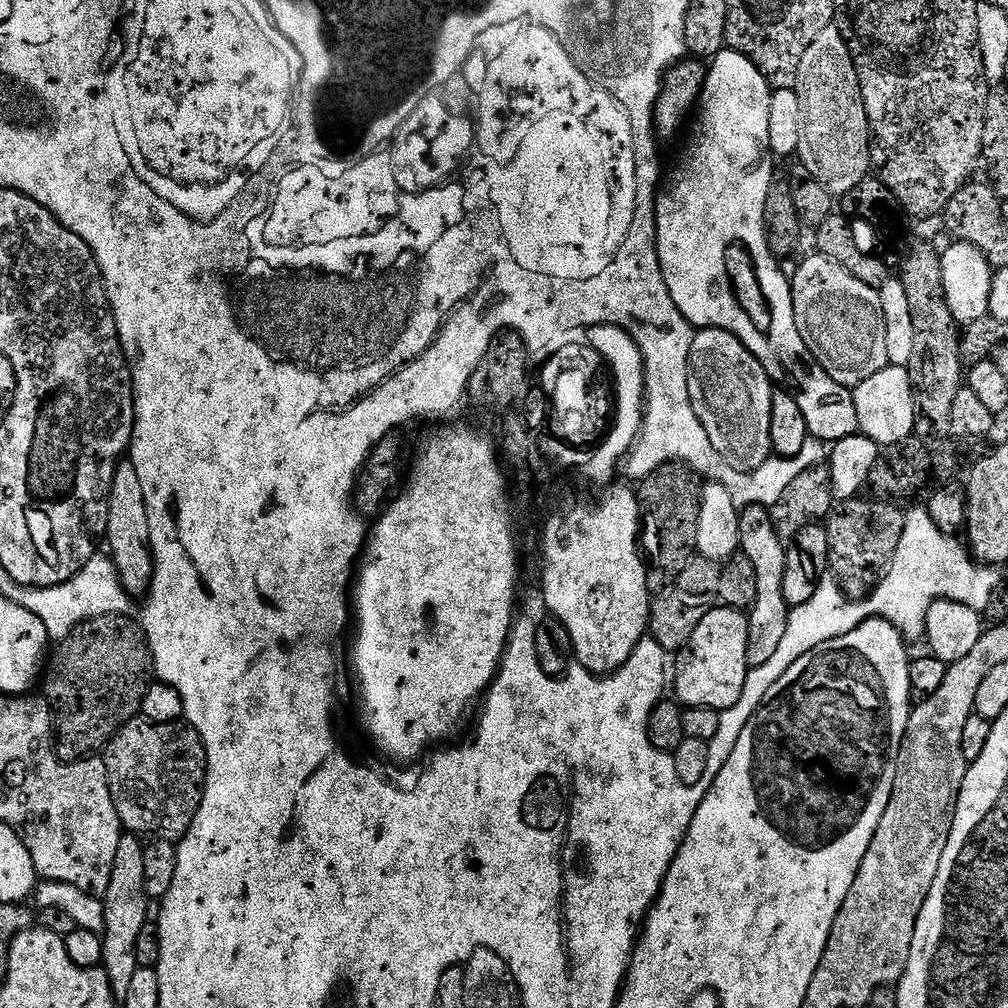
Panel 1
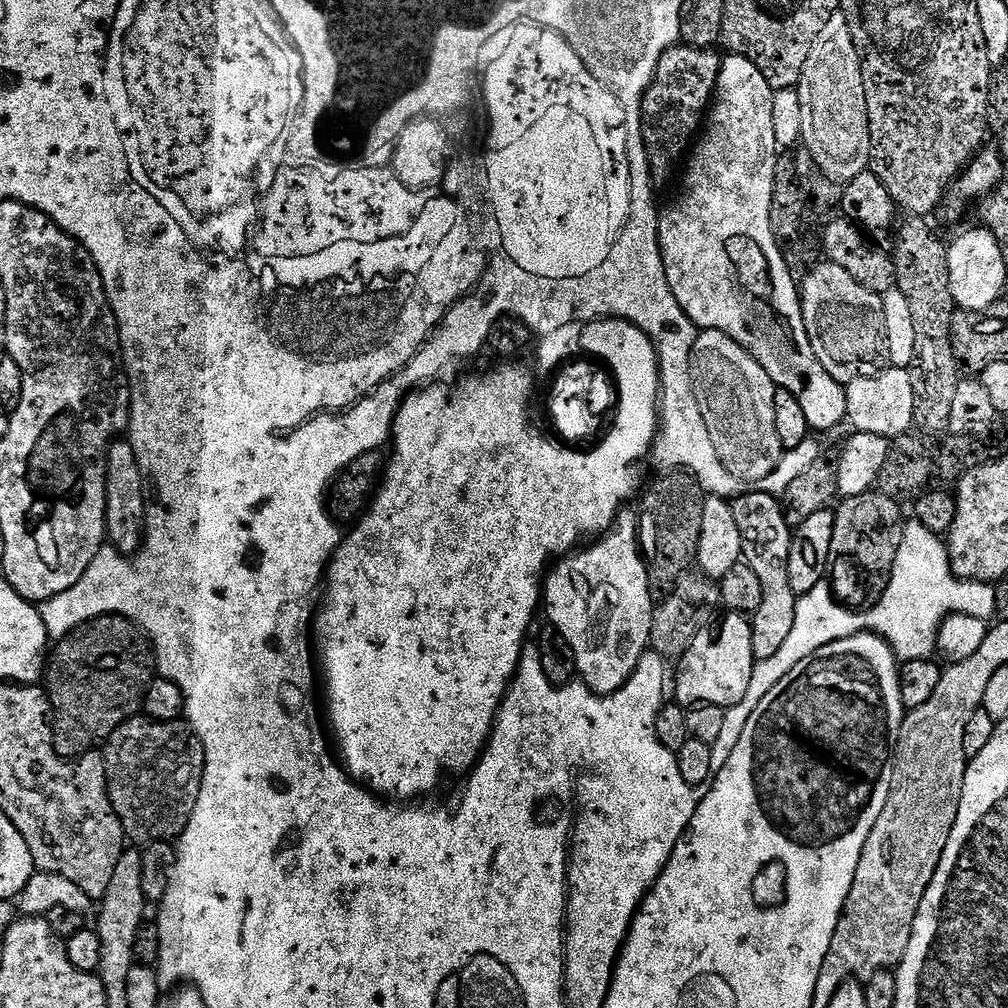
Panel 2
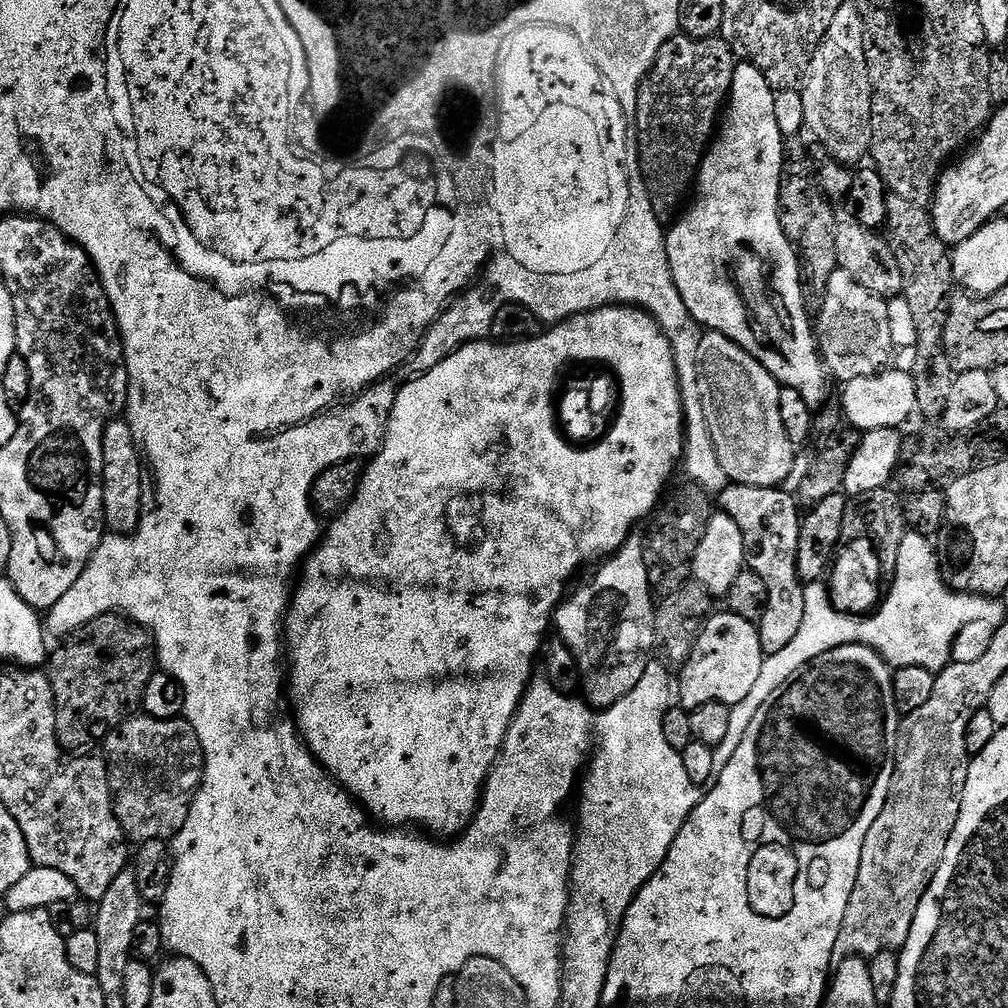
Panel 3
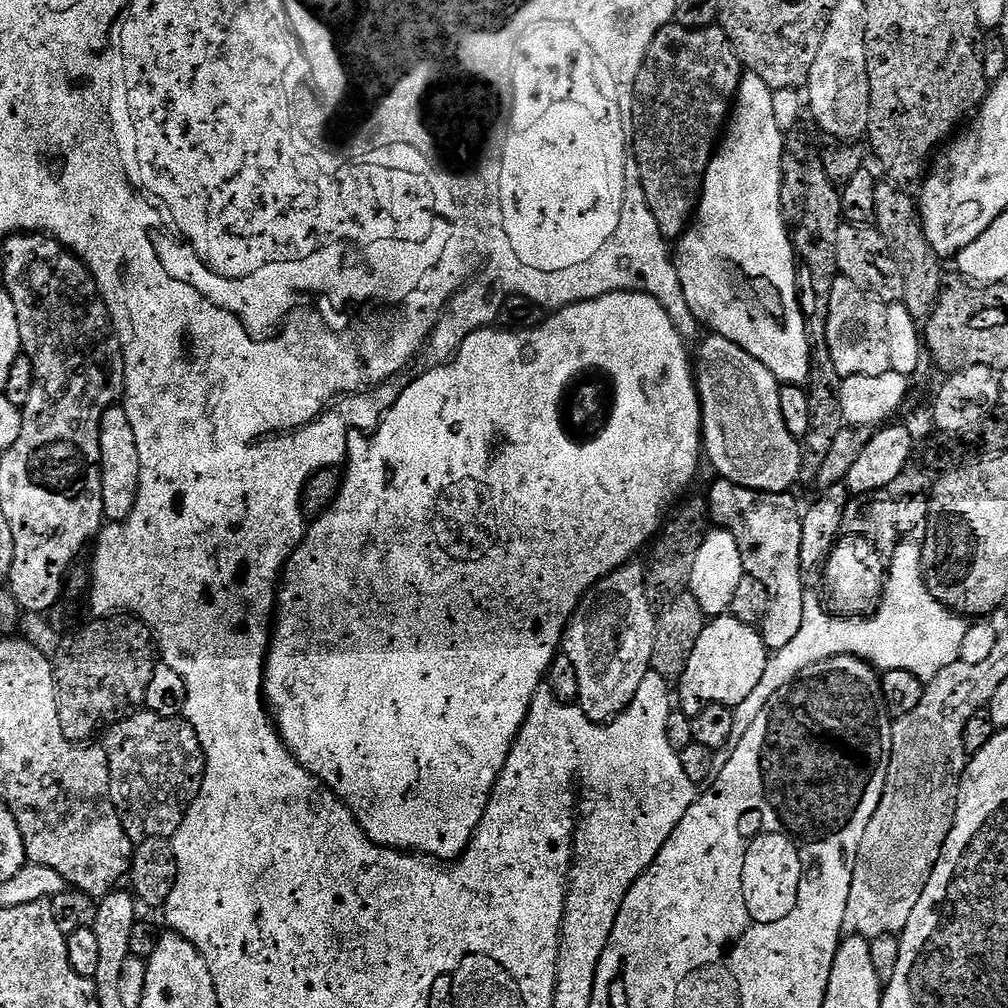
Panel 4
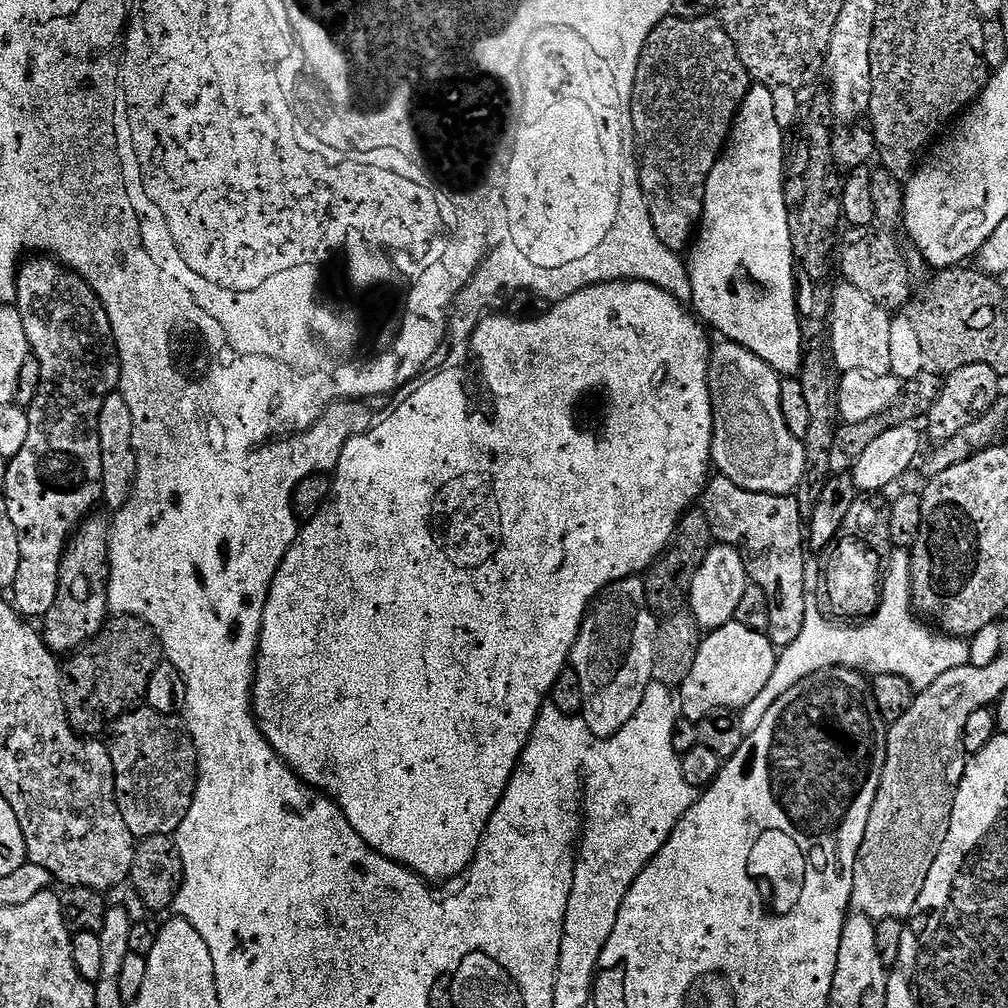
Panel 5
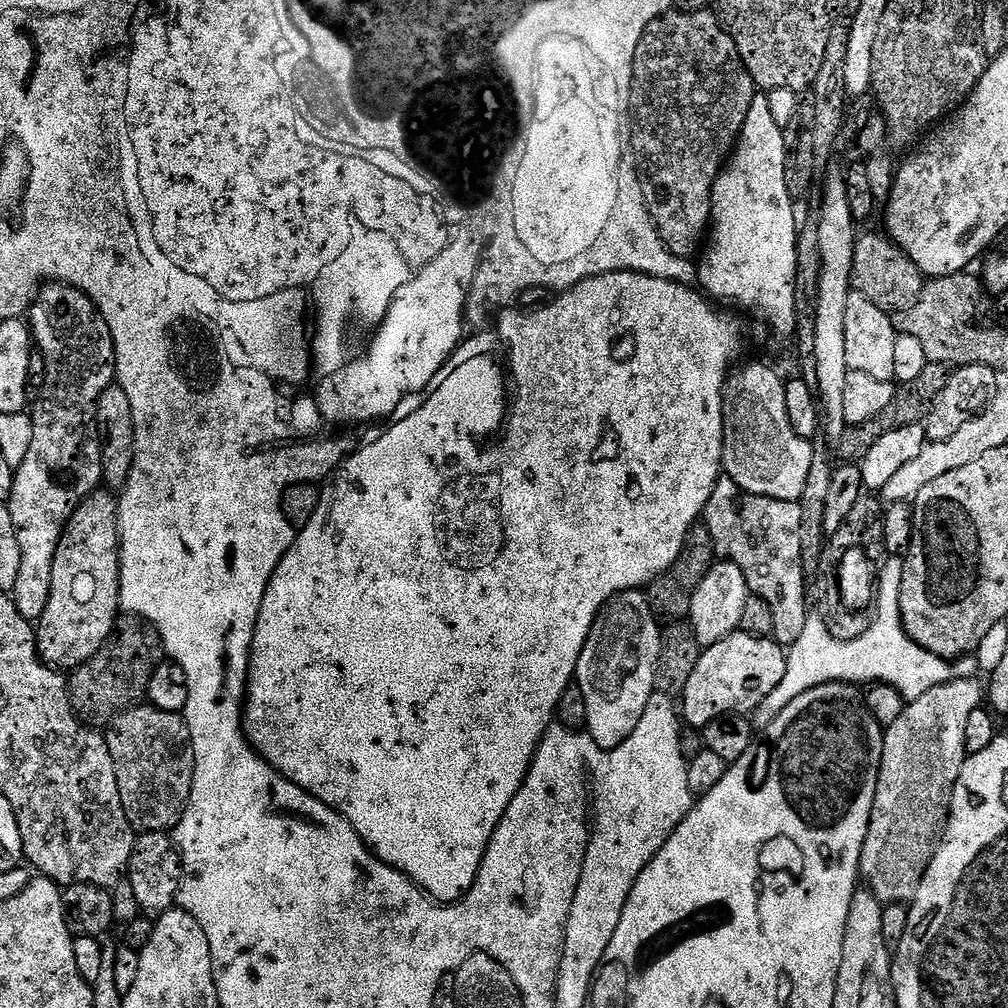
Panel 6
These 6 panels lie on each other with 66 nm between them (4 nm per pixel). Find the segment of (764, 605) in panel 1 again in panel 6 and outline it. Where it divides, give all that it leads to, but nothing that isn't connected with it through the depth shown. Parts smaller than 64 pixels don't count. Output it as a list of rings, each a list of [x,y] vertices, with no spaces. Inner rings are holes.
[[[721,475],[710,494],[710,502],[706,502],[704,507],[702,523],[710,530],[717,557],[721,561],[738,566],[738,570],[742,570],[746,578],[749,593],[762,598],[762,602],[770,606],[774,614],[771,639],[781,646],[791,646],[798,642],[798,638],[802,638],[802,630],[806,630],[806,622],[810,615],[810,596],[807,591],[804,593],[806,573],[802,562],[802,510],[799,503],[743,492],[729,476]]]

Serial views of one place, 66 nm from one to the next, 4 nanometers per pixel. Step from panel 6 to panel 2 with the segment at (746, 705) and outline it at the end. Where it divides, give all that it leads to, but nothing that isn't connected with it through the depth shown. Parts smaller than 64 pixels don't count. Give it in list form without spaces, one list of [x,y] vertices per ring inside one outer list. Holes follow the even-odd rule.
[[[725,611],[723,615],[721,620],[713,619],[700,629],[694,642],[690,642],[690,646],[675,665],[677,668],[674,700],[685,710],[695,708],[698,704],[713,704],[725,710],[735,709],[750,690],[750,678],[758,663],[752,645],[752,625],[747,615],[729,611]]]

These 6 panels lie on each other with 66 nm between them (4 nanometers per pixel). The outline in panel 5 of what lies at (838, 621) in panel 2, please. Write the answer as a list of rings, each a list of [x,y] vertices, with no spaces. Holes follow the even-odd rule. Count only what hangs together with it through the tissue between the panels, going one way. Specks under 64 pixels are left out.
[[[896,550],[891,553],[890,559],[892,561],[889,564],[887,561],[886,575],[882,580],[879,607],[871,618],[855,626],[845,626],[829,618],[815,596],[806,595],[806,622],[802,626],[802,634],[798,634],[798,638],[794,638],[794,642],[790,642],[790,646],[783,648],[777,655],[774,674],[758,698],[739,709],[745,734],[758,730],[766,712],[778,698],[782,698],[782,694],[798,686],[798,682],[806,677],[813,676],[815,672],[824,672],[827,668],[852,668],[869,677],[896,674],[898,678],[906,678],[906,682],[919,690],[938,682],[946,670],[958,670],[960,666],[972,662],[972,646],[967,639],[937,634],[912,607],[911,555],[907,551]]]

